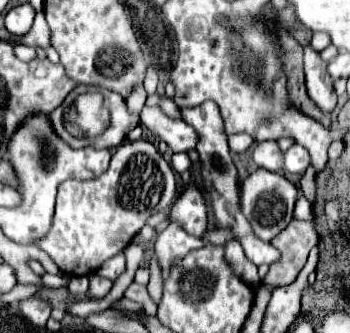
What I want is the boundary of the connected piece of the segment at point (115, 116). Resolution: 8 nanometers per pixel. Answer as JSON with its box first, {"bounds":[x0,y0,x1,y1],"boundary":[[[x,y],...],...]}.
{"bounds":[51,87,139,149],"boundary":[[[99,87],[99,93],[103,95],[103,99],[105,99],[105,107],[109,109],[109,125],[107,125],[107,129],[105,129],[101,135],[97,135],[97,137],[81,137],[81,139],[73,137],[71,133],[67,133],[67,131],[61,127],[61,123],[59,123],[59,121],[55,121],[55,113],[59,113],[59,109],[51,113],[53,127],[57,129],[57,133],[61,133],[61,139],[63,139],[63,141],[67,141],[73,149],[79,149],[79,147],[85,147],[85,145],[93,145],[95,149],[115,149],[115,147],[119,147],[119,145],[127,139],[129,131],[131,131],[131,129],[135,129],[135,127],[139,125],[139,115],[133,115],[133,113],[127,109],[125,97],[121,97],[121,95],[119,95],[119,93],[115,93],[115,91],[107,91],[107,89],[103,89],[103,87]]]}

